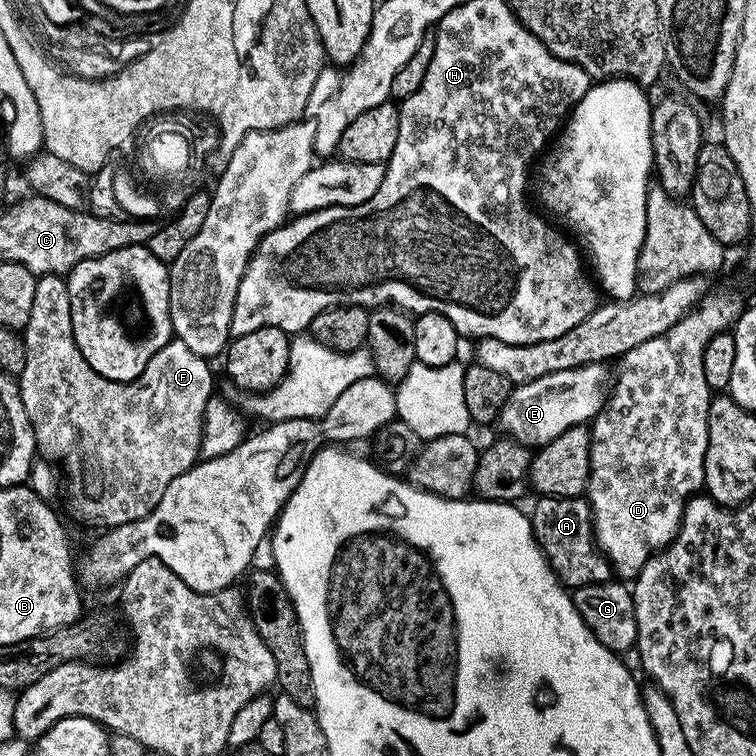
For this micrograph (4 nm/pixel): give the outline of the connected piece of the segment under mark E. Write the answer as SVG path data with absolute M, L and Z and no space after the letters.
M587 364L581 368L558 370L529 384L513 387L499 414L498 424L508 431L505 433L511 439L532 450L549 444L574 426L587 425L604 407L606 392L600 389L604 370L604 364Z

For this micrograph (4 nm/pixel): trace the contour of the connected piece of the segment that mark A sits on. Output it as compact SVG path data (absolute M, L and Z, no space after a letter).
M542 496L530 511L536 545L544 551L557 580L569 590L610 580L608 560L596 547L592 527L592 510L584 496Z

